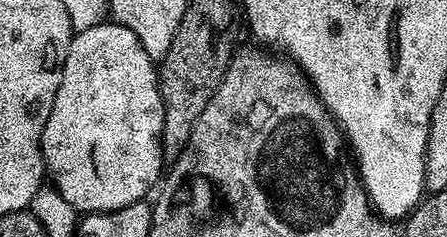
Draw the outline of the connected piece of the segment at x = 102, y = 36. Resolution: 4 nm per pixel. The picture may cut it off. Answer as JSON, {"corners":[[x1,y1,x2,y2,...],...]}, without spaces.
{"corners":[[106,20,100,22,95,28,78,30,71,40,71,48,67,52,67,60,63,64,63,80,59,80,59,92,55,92,55,104,51,104,51,116,47,116,47,128,43,128,41,137,41,151,45,157,45,169,48,181,53,189,59,191,63,200,71,204,78,212,85,214,106,214,119,208,127,208,131,204,142,201,149,189,158,185,163,174,163,151,161,148,161,133,163,132,163,100,161,99,161,83,159,70,155,59,139,44,139,36,131,32,131,28,123,28,117,22]]}

